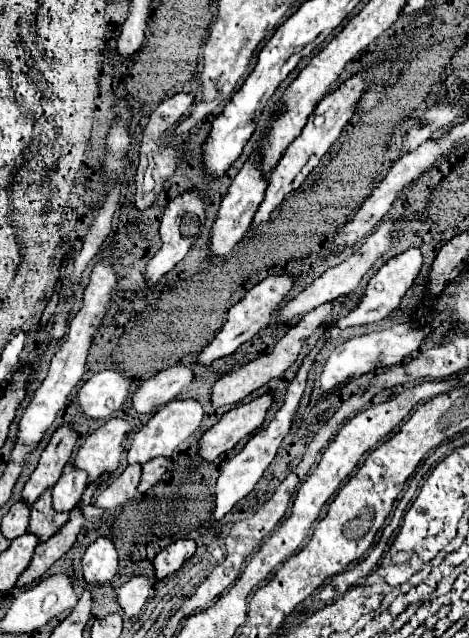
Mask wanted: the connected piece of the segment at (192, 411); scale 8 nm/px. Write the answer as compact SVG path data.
M196 399L170 401L160 411L156 411L150 417L150 421L134 435L132 447L128 451L128 463L146 463L158 455L170 457L174 453L174 449L200 427L202 417L204 417L204 409L202 409L200 401L196 401Z

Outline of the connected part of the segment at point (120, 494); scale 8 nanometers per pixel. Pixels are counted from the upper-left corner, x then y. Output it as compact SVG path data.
M128 465L116 479L112 479L106 487L102 487L98 497L94 499L94 505L102 509L116 509L126 501L130 501L136 495L136 487L140 483L140 471L142 465Z

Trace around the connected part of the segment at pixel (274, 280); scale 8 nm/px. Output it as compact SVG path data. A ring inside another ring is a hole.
M270 275L264 281L260 281L258 285L254 285L250 291L246 291L246 295L228 311L228 319L226 319L224 327L218 331L214 341L208 347L204 347L204 351L198 355L198 361L204 365L210 365L214 359L220 359L220 357L234 353L242 343L246 343L256 333L266 329L272 323L272 317L274 317L276 309L280 307L282 299L288 295L288 291L292 287L294 287L292 275Z

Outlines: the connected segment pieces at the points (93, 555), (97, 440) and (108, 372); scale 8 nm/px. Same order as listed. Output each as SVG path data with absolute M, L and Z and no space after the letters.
M102 535L94 543L90 543L82 557L82 569L86 581L110 581L118 571L118 555L112 539Z
M108 419L102 427L90 433L84 445L78 449L74 467L88 473L88 483L100 477L104 471L114 473L124 451L124 443L132 435L132 425L126 419Z
M104 369L82 385L78 405L92 419L108 419L128 397L130 379L118 369Z

